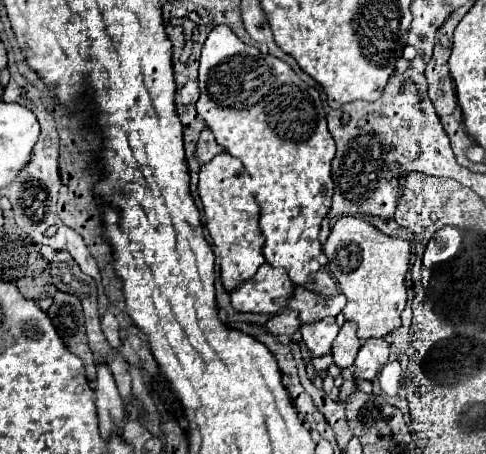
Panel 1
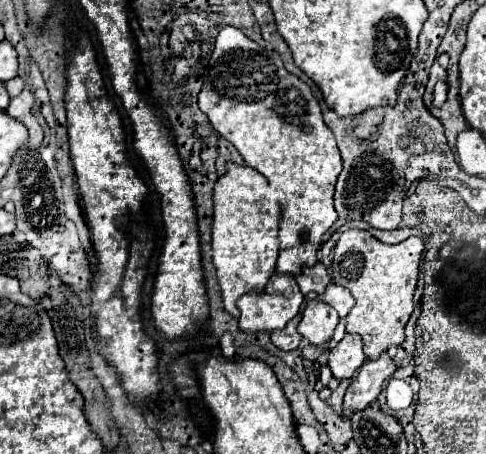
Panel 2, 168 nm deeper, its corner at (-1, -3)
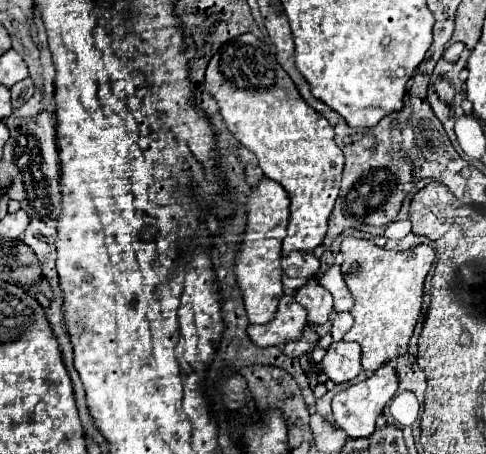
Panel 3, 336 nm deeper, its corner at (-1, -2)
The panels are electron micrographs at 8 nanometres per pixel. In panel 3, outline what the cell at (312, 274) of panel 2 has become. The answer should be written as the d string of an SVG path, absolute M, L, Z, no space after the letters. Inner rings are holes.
M294 252L282 258L282 282L288 292L296 292L318 272L318 260L308 258L302 252Z

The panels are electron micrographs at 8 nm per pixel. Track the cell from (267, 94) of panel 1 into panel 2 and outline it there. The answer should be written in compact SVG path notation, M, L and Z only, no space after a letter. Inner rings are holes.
M224 27L216 37L210 63L204 71L204 87L198 95L198 105L200 111L208 115L218 135L230 141L240 151L246 165L262 173L280 195L282 221L278 237L280 255L276 271L286 275L298 275L298 271L302 271L302 265L312 267L318 261L316 255L322 245L322 235L336 221L332 197L336 179L342 171L342 159L336 147L336 139L332 131L326 127L318 101L314 99L310 87L284 69L284 63L276 51L254 43L236 27Z

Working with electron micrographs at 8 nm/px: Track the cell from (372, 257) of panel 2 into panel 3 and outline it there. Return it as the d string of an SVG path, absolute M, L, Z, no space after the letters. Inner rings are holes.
M348 236L342 240L340 252L344 256L342 276L356 300L350 310L354 326L348 330L344 340L354 340L362 346L362 368L374 372L382 362L402 356L408 350L408 340L422 308L424 278L434 262L434 248L418 244L404 252L392 252L378 248L372 240Z

